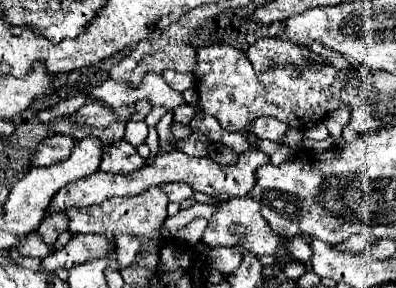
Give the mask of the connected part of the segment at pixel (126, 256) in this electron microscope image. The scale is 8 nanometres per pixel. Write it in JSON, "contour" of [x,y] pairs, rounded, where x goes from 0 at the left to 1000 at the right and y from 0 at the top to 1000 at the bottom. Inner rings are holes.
{"contour":[[[301,816],[295,823],[295,910],[303,934],[326,924],[341,896],[346,868],[346,823],[326,816]]]}

